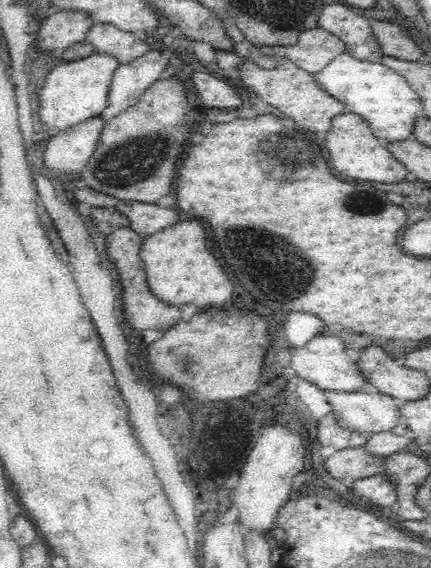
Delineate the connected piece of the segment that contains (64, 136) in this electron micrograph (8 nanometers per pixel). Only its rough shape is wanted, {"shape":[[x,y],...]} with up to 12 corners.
{"shape":[[94,115],[45,136],[43,163],[81,171],[99,145],[105,123]]}

